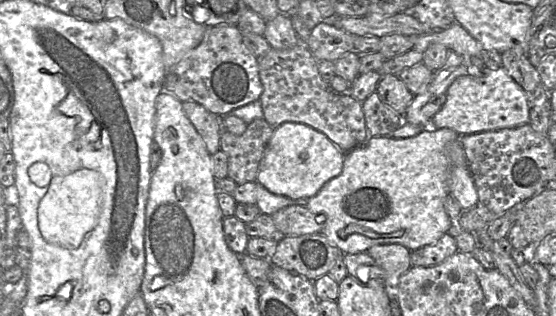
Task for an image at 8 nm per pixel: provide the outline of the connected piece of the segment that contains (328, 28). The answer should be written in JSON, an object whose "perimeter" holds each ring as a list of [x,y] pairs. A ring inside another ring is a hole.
{"perimeter":[[[322,21],[311,30],[310,36],[306,41],[306,46],[317,61],[334,62],[346,52],[354,50],[355,37],[357,37],[357,35],[337,28],[331,21]]]}

